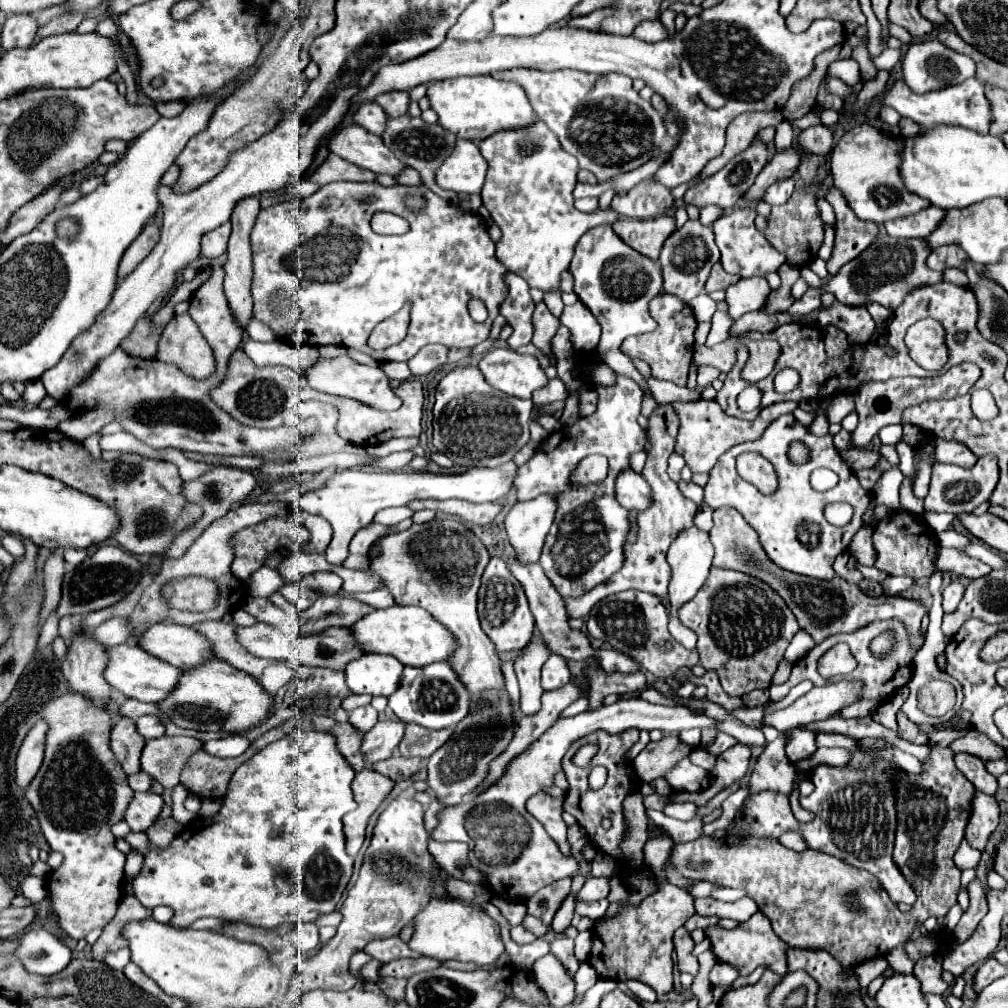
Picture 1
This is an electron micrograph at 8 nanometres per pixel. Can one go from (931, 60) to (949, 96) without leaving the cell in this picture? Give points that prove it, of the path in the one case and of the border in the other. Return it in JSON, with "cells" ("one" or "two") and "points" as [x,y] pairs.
{"cells":"two","points":[[902,77],[906,85],[914,93],[924,94],[928,91],[942,90],[944,87],[963,83],[975,76]]}

